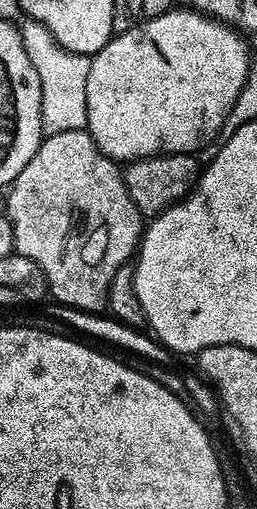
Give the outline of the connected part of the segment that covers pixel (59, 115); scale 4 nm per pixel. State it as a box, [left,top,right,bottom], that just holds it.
[21,21,91,133]

